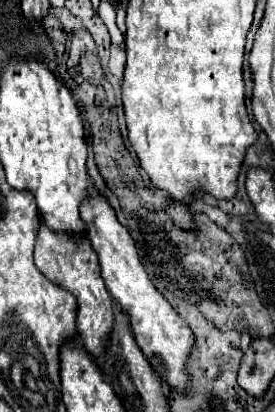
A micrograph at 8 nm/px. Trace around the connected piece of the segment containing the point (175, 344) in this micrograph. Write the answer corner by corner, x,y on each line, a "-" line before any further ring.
87,194
87,200
81,208
81,216
87,224
87,238
99,256
101,276
107,284
107,290
111,292
113,300
131,316
131,328
139,348
167,386
177,390
189,388
185,362
193,346
193,334
189,326
171,308
171,304
165,300
165,296
157,292
157,288
149,280
129,230
123,224
119,224
109,200
103,194

